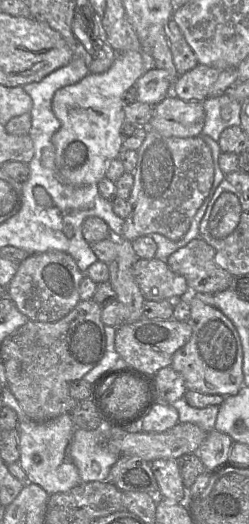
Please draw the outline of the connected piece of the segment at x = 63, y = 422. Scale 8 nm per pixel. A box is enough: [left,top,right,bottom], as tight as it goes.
[18,413,82,495]

